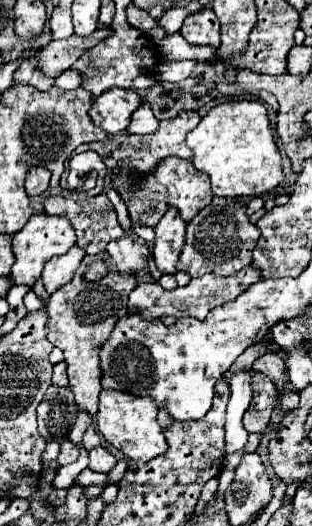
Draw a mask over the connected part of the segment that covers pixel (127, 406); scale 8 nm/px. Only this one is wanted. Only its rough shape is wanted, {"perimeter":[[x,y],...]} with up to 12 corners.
{"perimeter":[[99,395],[97,429],[127,459],[167,451],[151,397]]}

